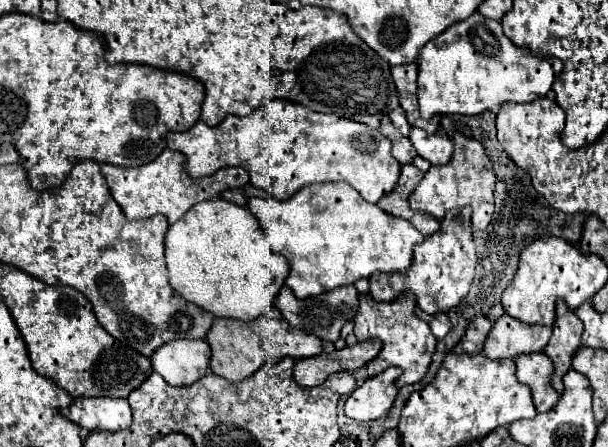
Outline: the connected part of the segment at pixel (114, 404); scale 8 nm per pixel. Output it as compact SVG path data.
M80 397L64 413L72 423L86 431L122 431L132 425L132 411L128 401L118 399L88 399Z

